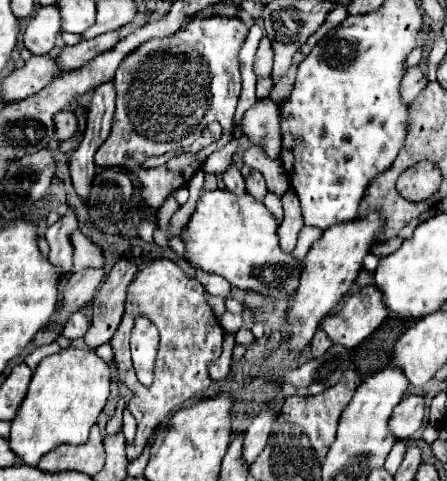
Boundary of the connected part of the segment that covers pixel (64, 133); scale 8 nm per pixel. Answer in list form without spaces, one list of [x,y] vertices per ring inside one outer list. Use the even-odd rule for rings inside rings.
[[[60,111],[54,117],[54,123],[56,123],[56,129],[58,129],[60,141],[70,139],[78,131],[78,121],[76,121],[76,115],[72,111]]]

